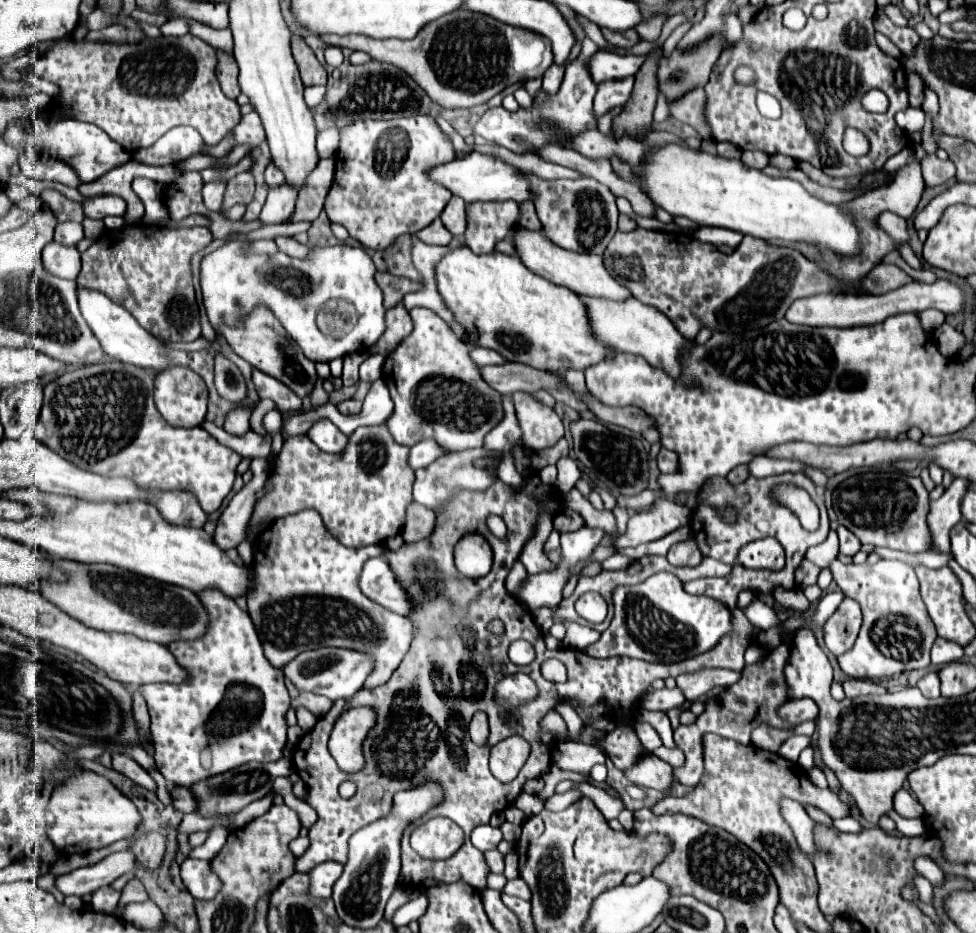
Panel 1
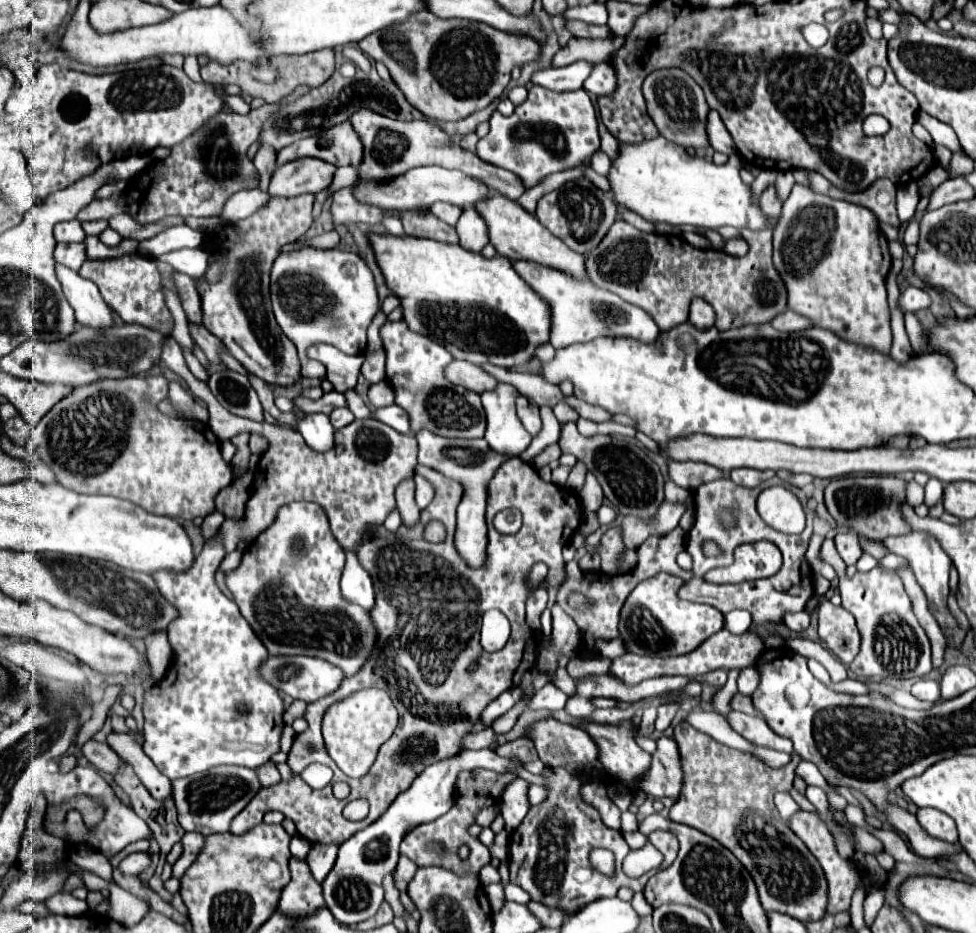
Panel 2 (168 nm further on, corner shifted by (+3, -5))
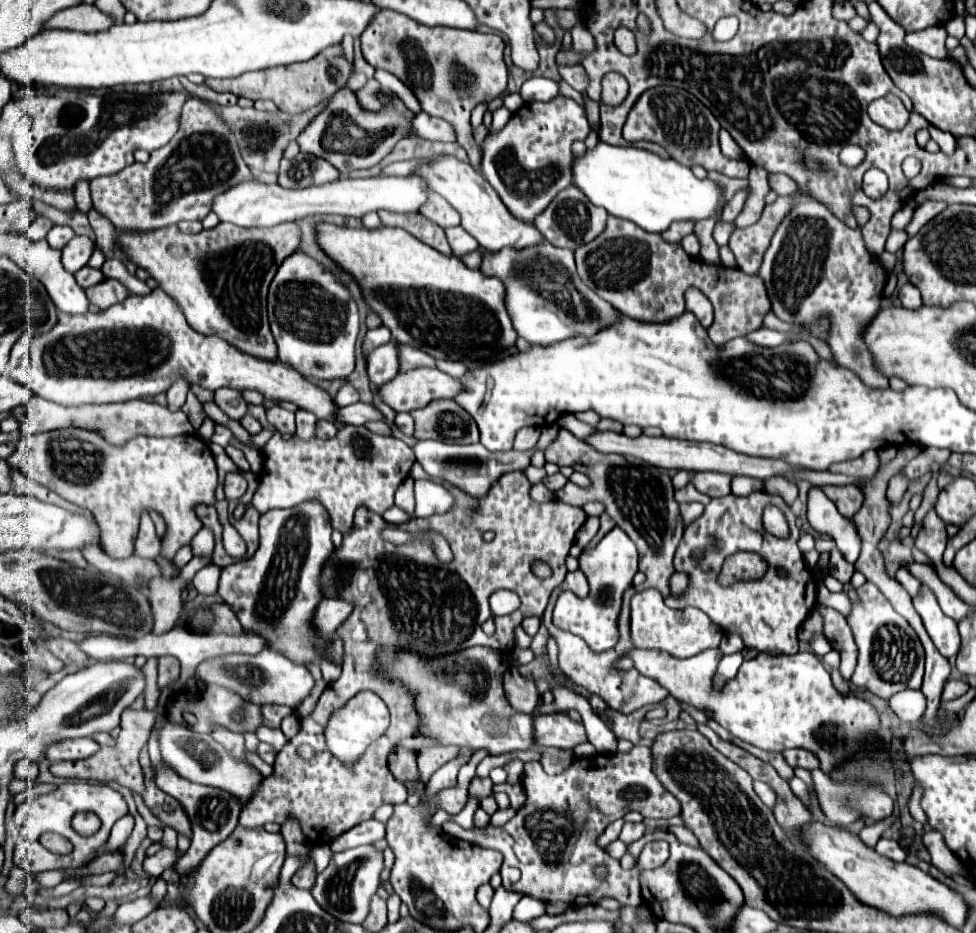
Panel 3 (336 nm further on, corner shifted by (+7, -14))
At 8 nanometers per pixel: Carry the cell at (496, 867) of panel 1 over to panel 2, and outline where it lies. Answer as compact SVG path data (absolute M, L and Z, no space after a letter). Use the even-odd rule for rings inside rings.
M485 865L485 869L481 869L481 877L479 877L479 881L481 881L483 885L499 883L499 881L501 881L501 875L499 875L499 871L497 871L493 865Z

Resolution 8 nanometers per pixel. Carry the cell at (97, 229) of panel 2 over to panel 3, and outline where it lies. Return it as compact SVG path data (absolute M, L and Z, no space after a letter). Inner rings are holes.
M83 180L78 182L74 187L74 198L77 204L77 211L87 215L92 208L90 182Z

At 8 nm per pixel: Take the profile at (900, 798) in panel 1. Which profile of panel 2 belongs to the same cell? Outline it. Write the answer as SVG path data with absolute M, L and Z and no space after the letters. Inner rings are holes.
M927 807L927 809L917 809L917 819L919 819L919 823L925 827L925 831L929 835L939 837L939 839L943 839L947 843L957 843L955 821L949 815Z

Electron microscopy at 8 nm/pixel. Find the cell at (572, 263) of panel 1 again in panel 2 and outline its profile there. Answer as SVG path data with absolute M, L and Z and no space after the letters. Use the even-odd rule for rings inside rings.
M493 195L489 201L475 205L481 217L485 217L485 223L489 225L489 241L497 249L499 255L511 259L511 261L531 261L555 271L561 271L577 281L587 279L585 269L585 255L573 253L565 243L561 243L557 237L553 237L537 219L535 215L529 215L517 201L509 201L507 197Z

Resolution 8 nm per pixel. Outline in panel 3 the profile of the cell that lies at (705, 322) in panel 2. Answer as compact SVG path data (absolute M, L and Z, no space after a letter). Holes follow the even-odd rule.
M689 288L685 292L685 304L687 304L687 310L691 310L703 328L709 328L711 322L713 322L713 306L709 302L709 298L697 290L697 288Z

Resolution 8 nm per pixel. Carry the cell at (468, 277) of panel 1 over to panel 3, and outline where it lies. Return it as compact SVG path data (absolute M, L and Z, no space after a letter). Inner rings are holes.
M319 222L315 230L319 248L357 280L365 304L381 318L383 326L391 330L397 342L419 348L433 358L459 360L467 368L503 358L507 352L515 350L517 332L505 312L505 290L499 278L489 278L479 270L467 268L457 256L443 256L403 228L381 226L369 230Z

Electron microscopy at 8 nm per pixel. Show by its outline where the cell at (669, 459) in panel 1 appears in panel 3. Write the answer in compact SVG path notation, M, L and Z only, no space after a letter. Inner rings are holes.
M697 472L693 476L693 484L697 486L697 490L711 496L711 498L731 494L729 482L731 482L731 476L721 474L721 472Z

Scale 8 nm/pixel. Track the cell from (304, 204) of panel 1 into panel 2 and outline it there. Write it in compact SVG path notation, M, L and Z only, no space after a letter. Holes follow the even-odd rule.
M303 193L299 197L283 199L283 197L271 197L267 205L263 205L257 213L247 217L245 221L233 223L227 229L221 229L217 233L207 233L211 247L215 253L211 253L209 261L215 261L217 257L223 257L223 279L217 285L199 283L201 303L203 303L203 325L223 341L227 351L255 377L267 381L269 385L295 385L301 379L301 365L297 357L295 345L281 333L273 311L271 311L271 299L269 299L269 269L273 265L273 259L279 255L279 249L287 243L295 243L313 223L313 209L315 195Z

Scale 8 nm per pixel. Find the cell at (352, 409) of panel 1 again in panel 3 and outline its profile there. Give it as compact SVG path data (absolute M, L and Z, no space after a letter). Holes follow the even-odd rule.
M317 420L315 436L327 440L327 438L333 438L333 436L337 434L337 430L339 430L339 426L337 426L335 422L329 422L329 420Z

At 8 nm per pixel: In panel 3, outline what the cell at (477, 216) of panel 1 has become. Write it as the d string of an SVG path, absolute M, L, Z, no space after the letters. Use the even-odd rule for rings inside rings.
M453 226L453 228L445 228L449 246L453 250L453 256L461 258L467 252L473 252L479 248L479 244L475 242L473 236L469 236L469 232L465 232L461 226Z

